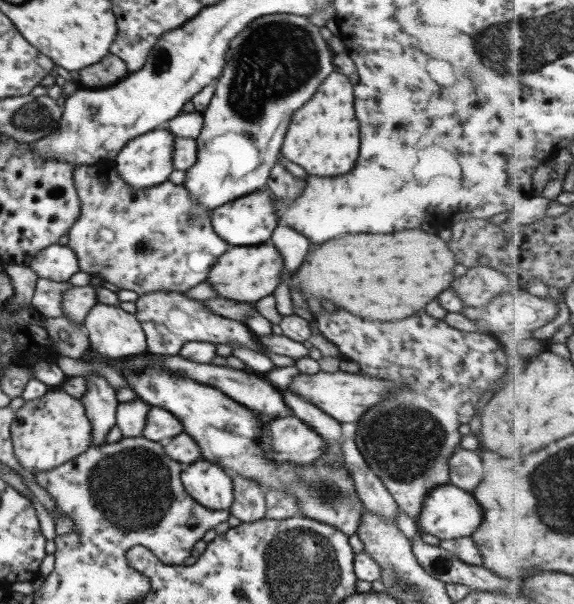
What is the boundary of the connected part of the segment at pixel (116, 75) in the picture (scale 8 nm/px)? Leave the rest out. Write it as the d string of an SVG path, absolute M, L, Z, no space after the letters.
M108 54L100 62L78 70L78 86L83 88L106 88L116 85L129 75L124 62Z

